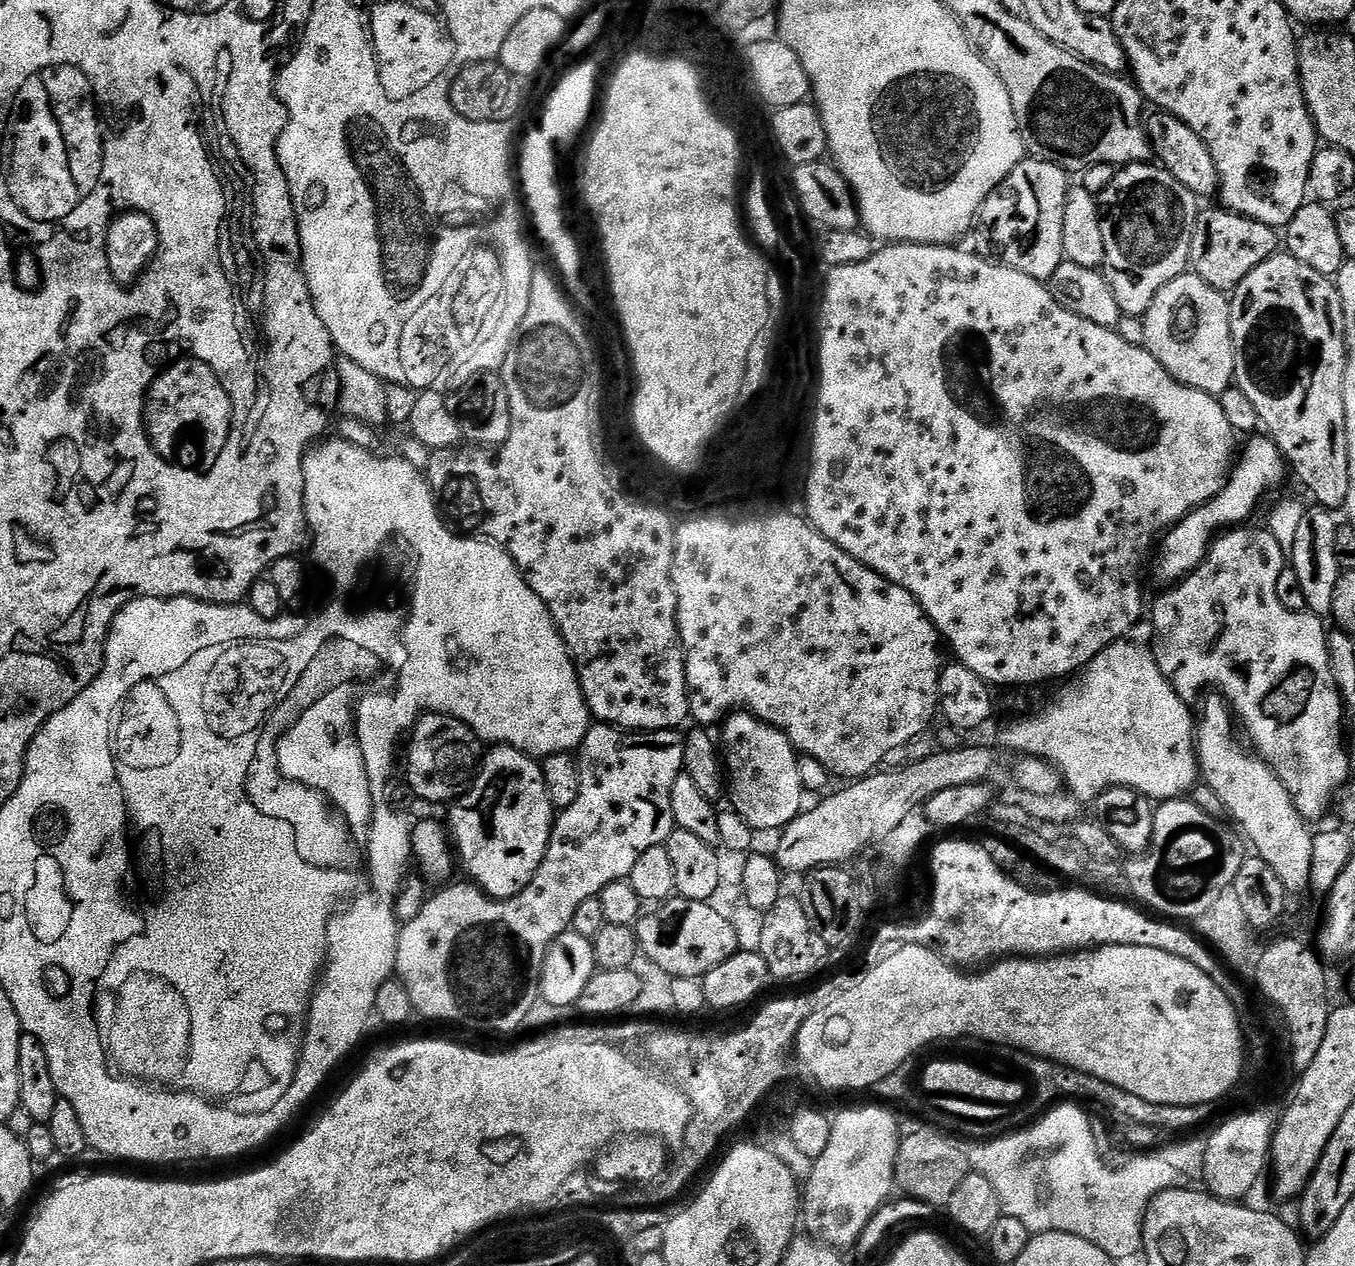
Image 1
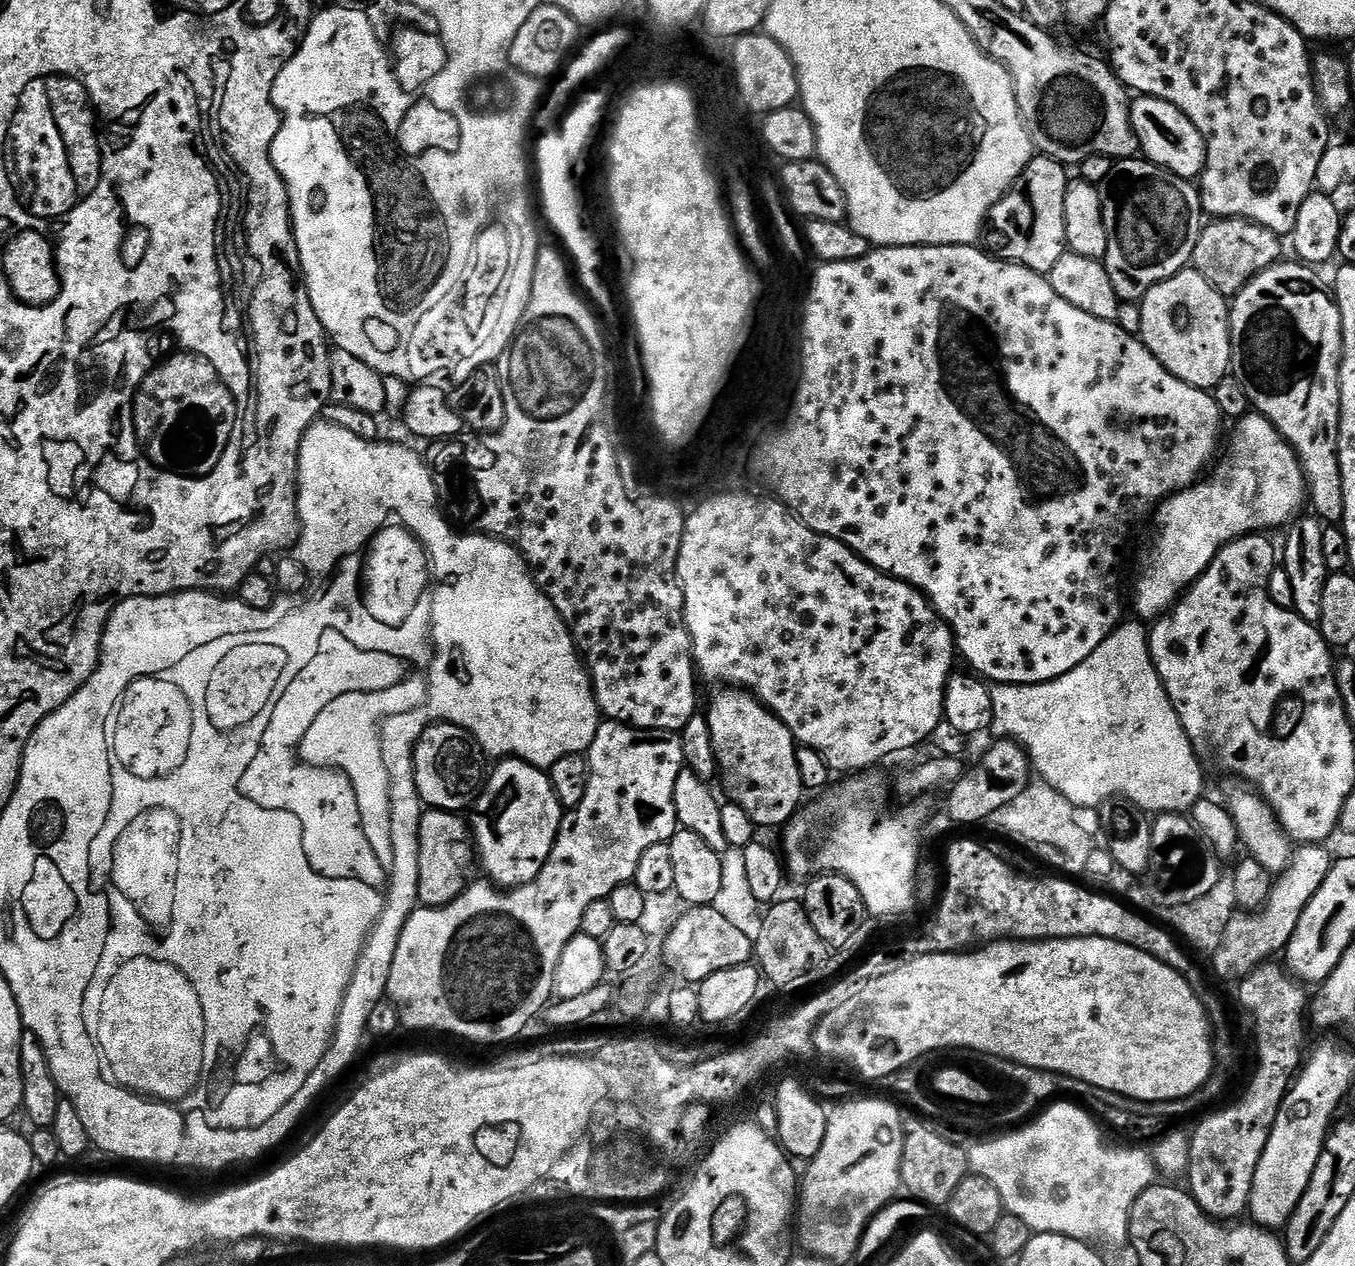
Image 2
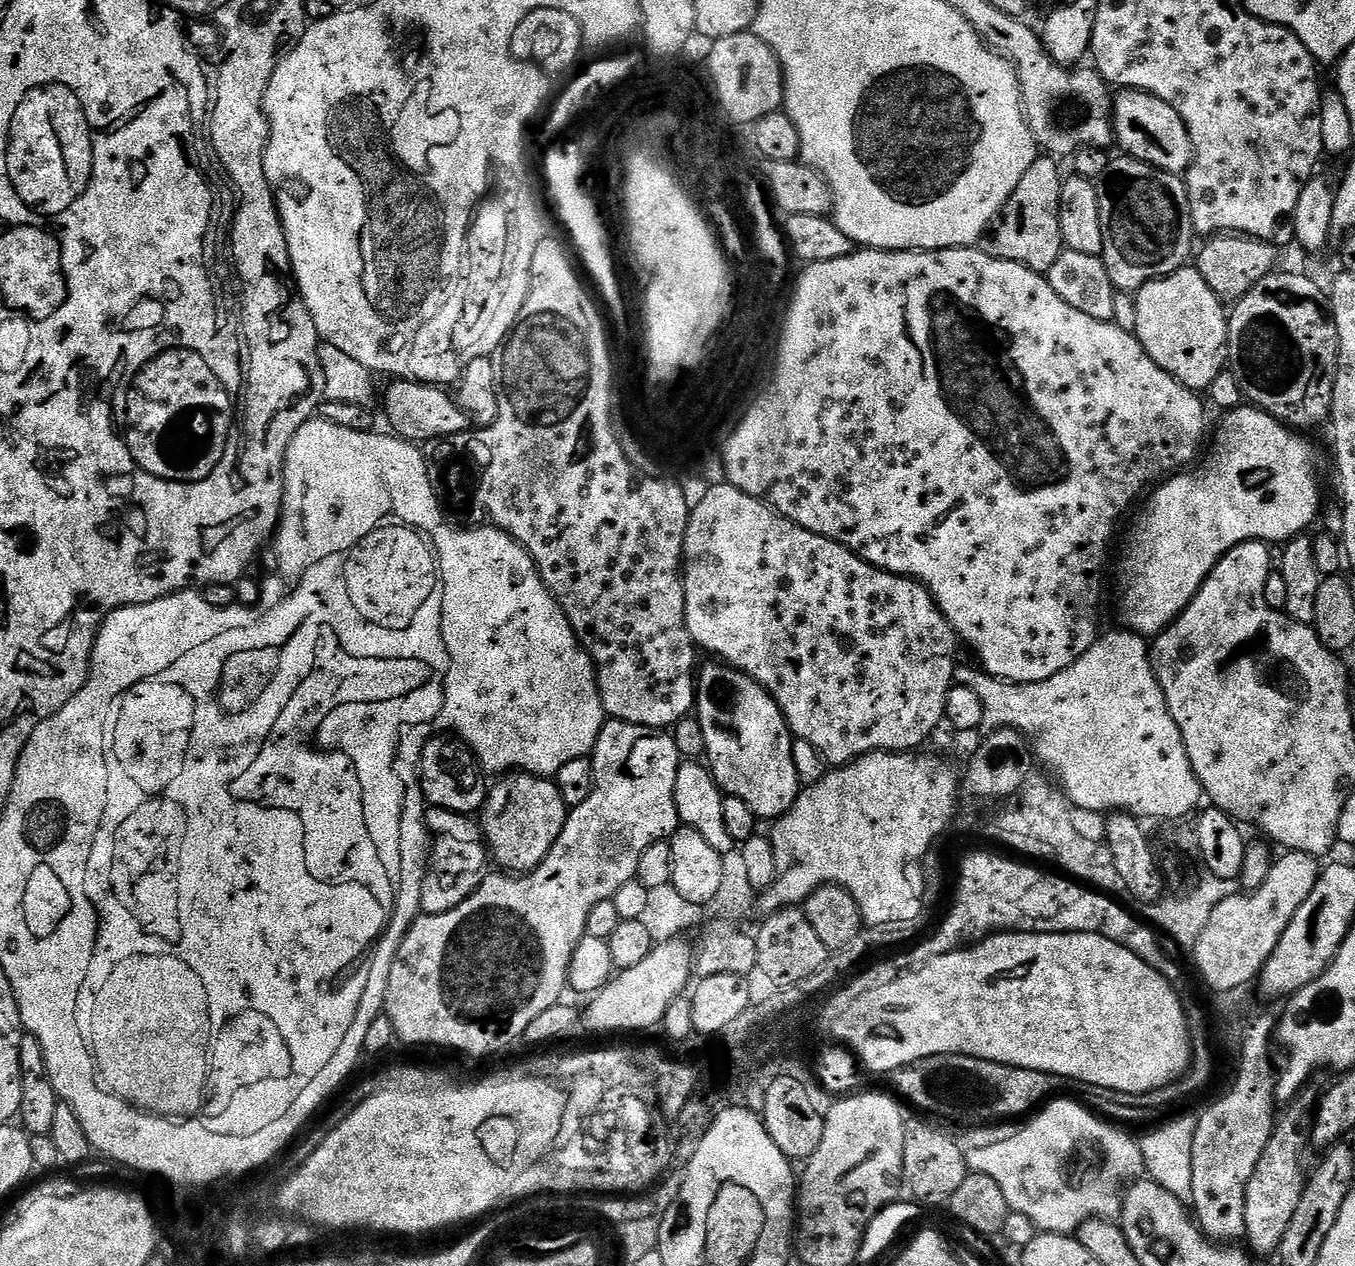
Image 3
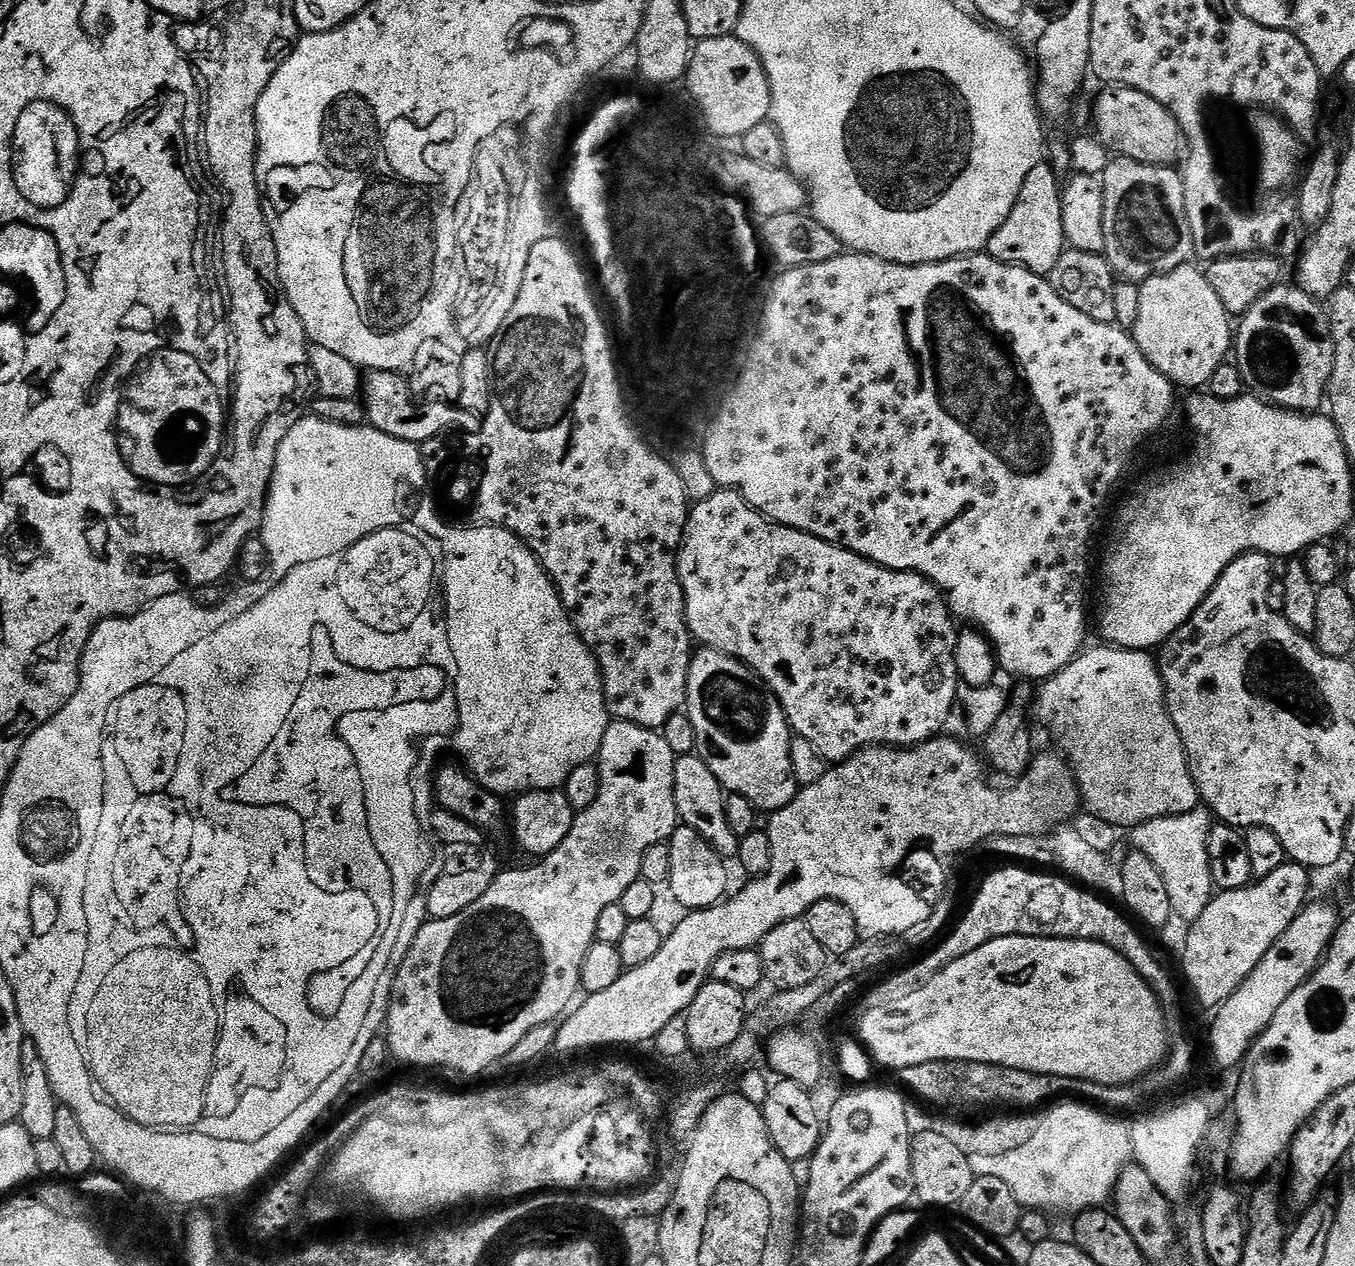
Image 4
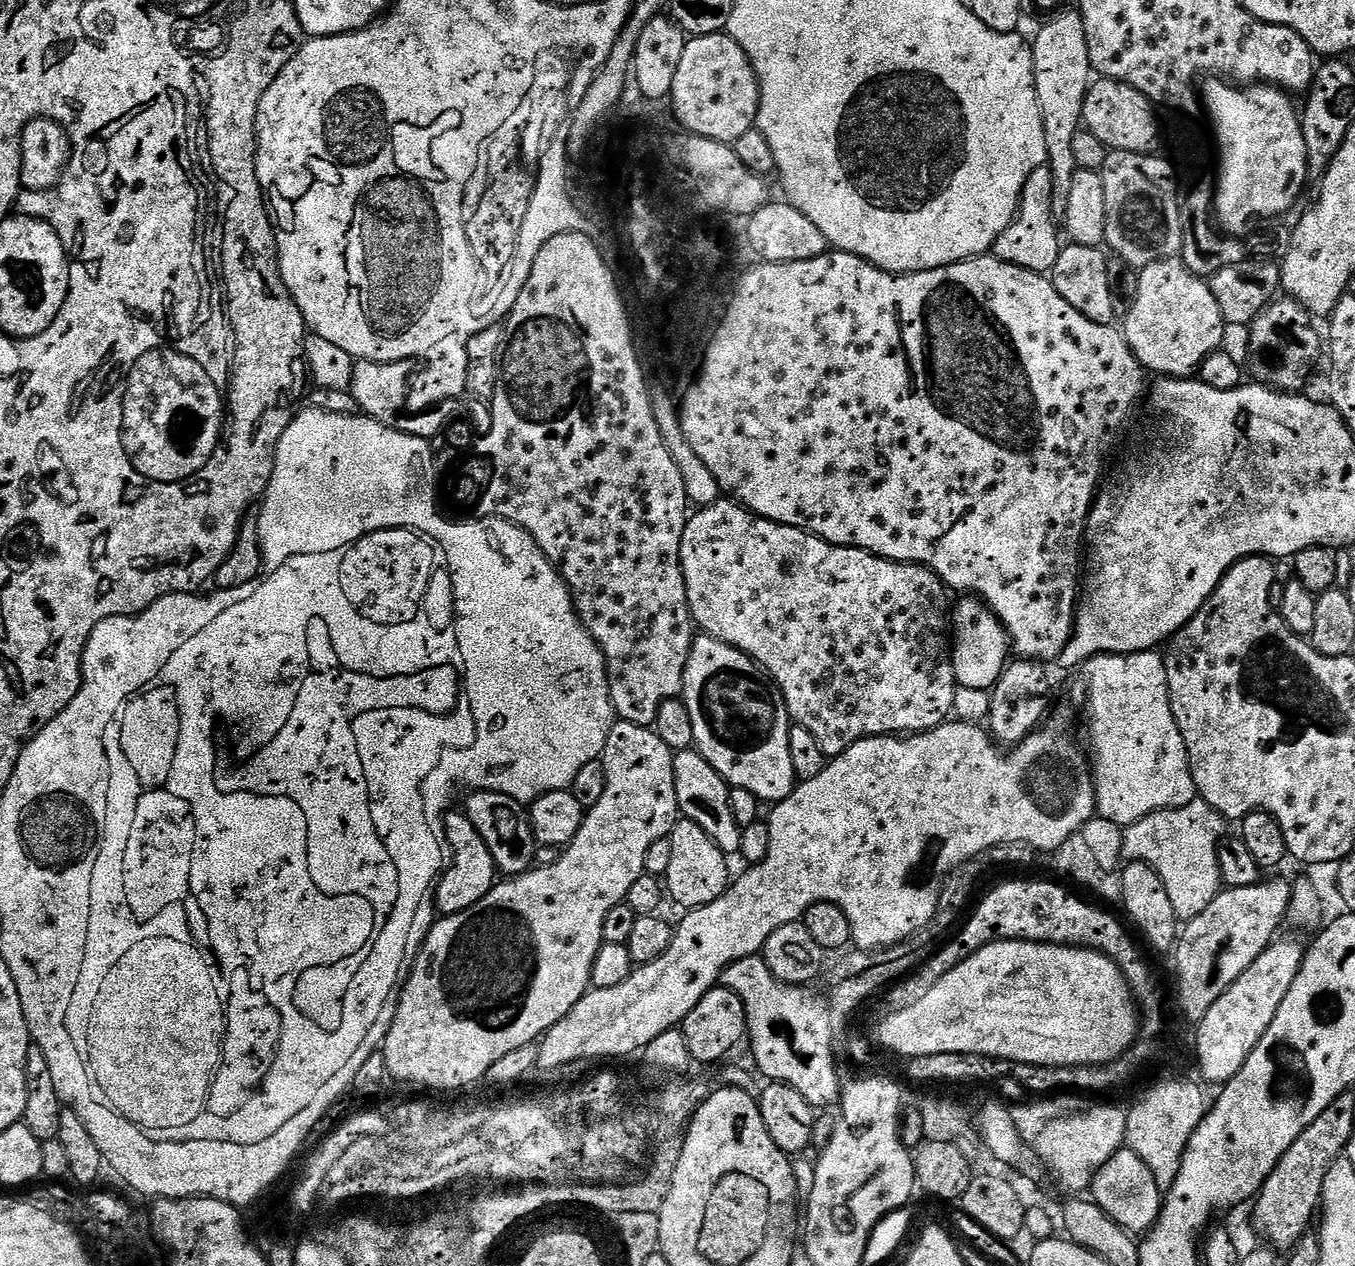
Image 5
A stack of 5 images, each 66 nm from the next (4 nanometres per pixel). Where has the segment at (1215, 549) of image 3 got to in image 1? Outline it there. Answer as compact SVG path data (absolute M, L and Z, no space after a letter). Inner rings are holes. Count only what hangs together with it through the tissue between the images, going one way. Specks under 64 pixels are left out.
M1256 434L1249 440L1252 441L1245 446L1244 453L1241 456L1239 453L1238 459L1227 477L1229 480L1224 492L1218 493L1219 491L1217 491L1207 502L1193 508L1177 523L1181 524L1165 538L1164 557L1160 560L1162 575L1178 578L1190 572L1203 559L1208 537L1217 531L1215 528L1220 527L1220 530L1224 530L1229 526L1243 525L1244 519L1255 510L1256 503L1263 498L1264 490L1270 487L1275 480L1282 479L1284 472L1286 476L1286 461L1267 435ZM1206 536L1208 537L1206 538Z

